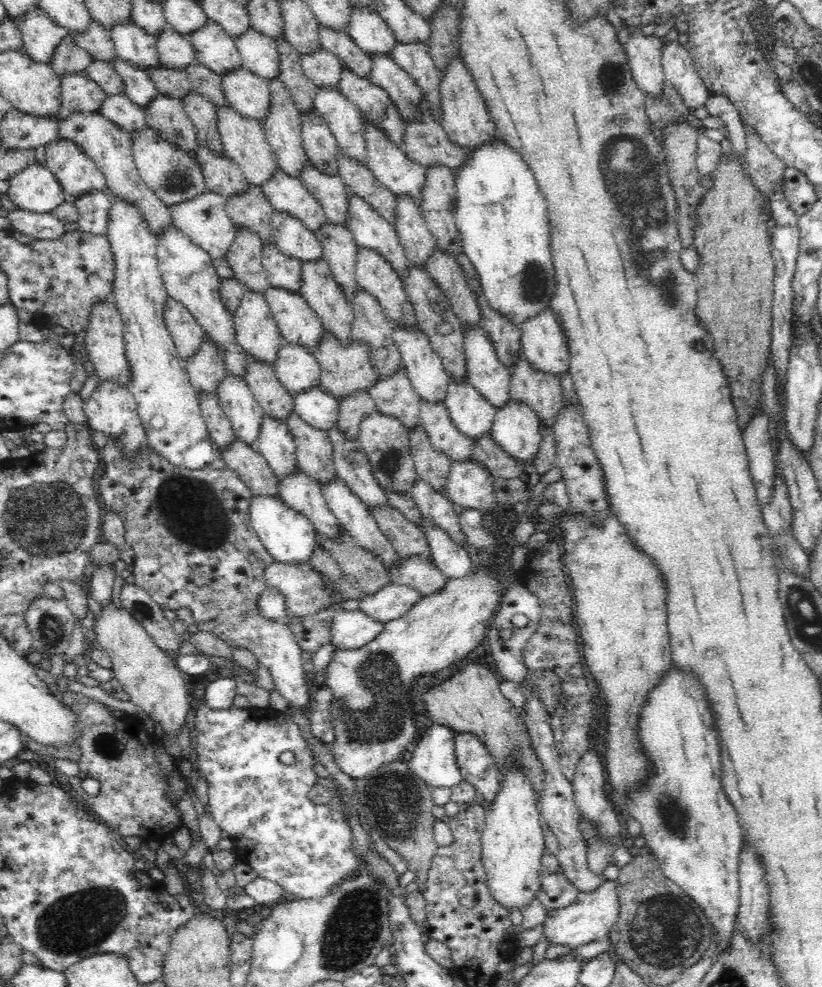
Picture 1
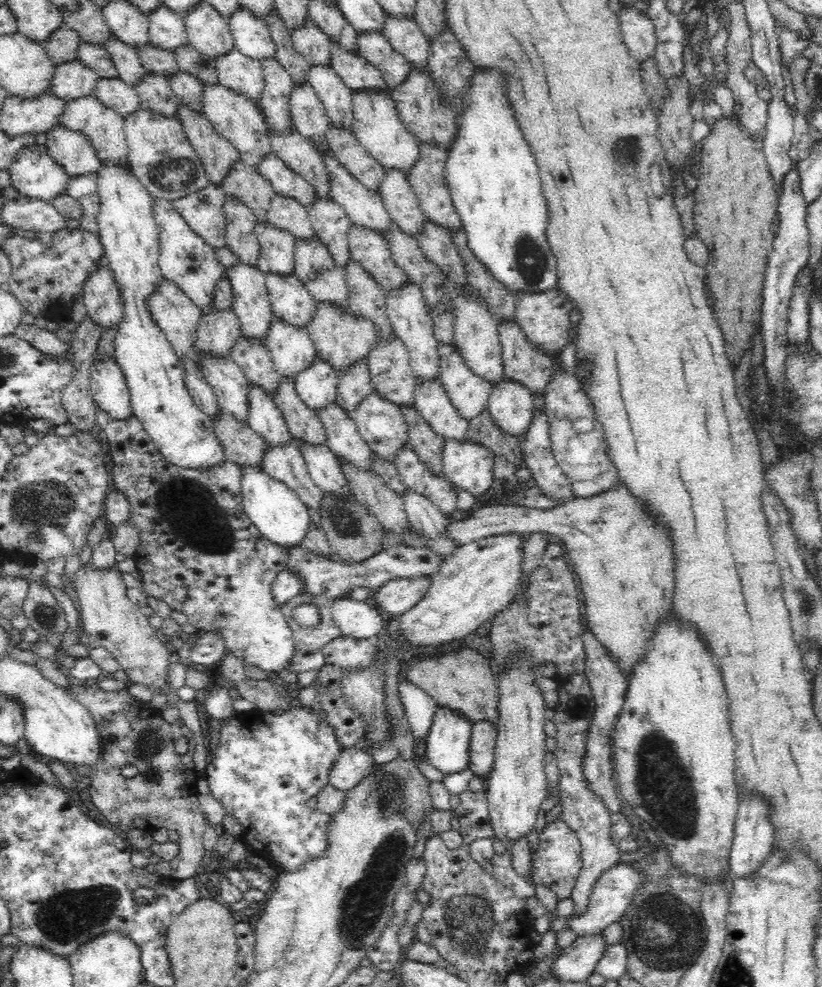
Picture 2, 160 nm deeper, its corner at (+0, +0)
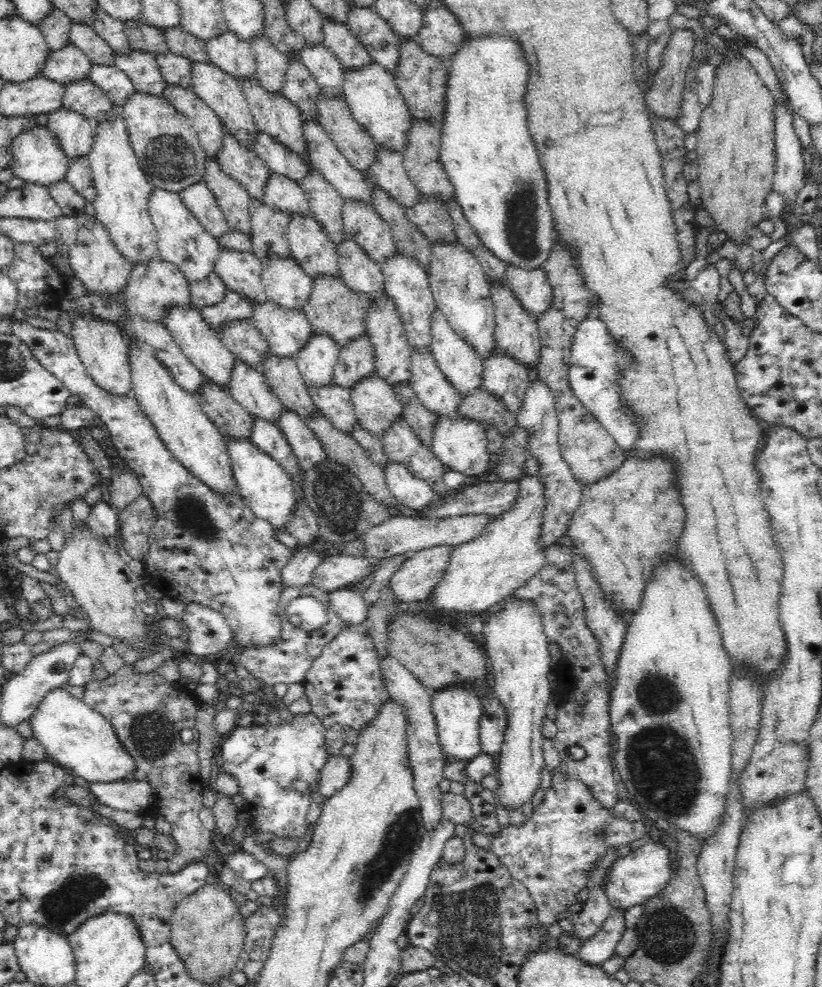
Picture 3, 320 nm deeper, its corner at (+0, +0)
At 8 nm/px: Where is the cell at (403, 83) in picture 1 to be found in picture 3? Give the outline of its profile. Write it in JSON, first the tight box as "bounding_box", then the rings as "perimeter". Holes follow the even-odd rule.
{"bounding_box":[347,5,400,74],"perimeter":[[[349,5],[347,25],[352,33],[363,43],[370,57],[395,74],[400,60],[400,44],[396,33],[392,31],[390,23],[382,19],[373,8],[358,8]]]}

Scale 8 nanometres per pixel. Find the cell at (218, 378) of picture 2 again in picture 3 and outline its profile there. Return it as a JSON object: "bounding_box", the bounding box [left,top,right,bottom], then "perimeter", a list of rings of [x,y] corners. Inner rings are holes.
{"bounding_box":[162,303,236,390],"perimeter":[[[190,303],[172,307],[167,311],[162,324],[170,331],[174,342],[206,378],[229,390],[230,375],[236,358],[234,353],[225,347],[218,333],[212,331],[210,324],[204,321],[200,309]]]}

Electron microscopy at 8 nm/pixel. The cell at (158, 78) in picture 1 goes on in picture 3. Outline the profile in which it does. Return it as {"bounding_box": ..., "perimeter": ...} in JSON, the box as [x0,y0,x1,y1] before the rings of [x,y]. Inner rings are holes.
{"bounding_box":[124,18,169,56],"perimeter":[[[143,18],[134,22],[125,22],[124,29],[131,49],[152,53],[153,56],[169,51],[163,36],[164,31],[146,23]]]}

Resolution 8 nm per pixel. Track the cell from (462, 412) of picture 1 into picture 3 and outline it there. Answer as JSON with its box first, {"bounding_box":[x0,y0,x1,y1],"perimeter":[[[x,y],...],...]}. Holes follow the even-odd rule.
{"bounding_box":[430,310,483,396],"perimeter":[[[434,310],[431,317],[431,344],[430,350],[440,367],[440,371],[448,378],[448,381],[456,387],[460,396],[469,395],[475,388],[482,385],[483,360],[478,356],[474,347],[466,342],[448,322],[446,316],[439,310]]]}

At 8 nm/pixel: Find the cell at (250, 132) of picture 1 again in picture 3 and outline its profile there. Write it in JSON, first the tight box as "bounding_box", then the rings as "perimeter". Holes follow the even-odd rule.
{"bounding_box":[191,62,258,149],"perimeter":[[[192,62],[191,89],[210,106],[210,109],[222,122],[224,130],[230,131],[230,134],[238,139],[238,143],[252,149],[258,129],[253,115],[250,113],[246,96],[234,76],[229,76],[212,62]]]}

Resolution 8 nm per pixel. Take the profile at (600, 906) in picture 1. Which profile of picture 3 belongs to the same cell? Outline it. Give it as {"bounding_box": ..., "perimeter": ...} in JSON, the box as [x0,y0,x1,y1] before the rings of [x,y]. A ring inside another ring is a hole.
{"bounding_box":[604,840,674,910],"perimeter":[[[650,840],[638,848],[631,849],[626,856],[618,858],[609,868],[604,892],[608,895],[610,905],[628,910],[631,906],[644,903],[654,894],[658,894],[674,876],[672,864],[674,864],[672,852],[661,841]]]}

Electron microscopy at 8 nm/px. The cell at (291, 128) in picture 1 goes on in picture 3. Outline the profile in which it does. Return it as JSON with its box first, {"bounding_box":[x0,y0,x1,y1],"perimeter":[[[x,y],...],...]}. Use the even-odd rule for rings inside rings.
{"bounding_box":[250,34,288,94],"perimeter":[[[265,34],[254,38],[250,45],[256,56],[254,77],[266,91],[271,94],[280,93],[286,84],[288,57],[279,52]]]}

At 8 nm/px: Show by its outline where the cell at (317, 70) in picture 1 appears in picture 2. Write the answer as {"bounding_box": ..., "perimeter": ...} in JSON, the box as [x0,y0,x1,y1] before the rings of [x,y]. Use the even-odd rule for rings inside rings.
{"bounding_box":[291,19,331,66],"perimeter":[[[306,19],[302,28],[292,30],[291,38],[297,52],[300,52],[310,66],[330,64],[331,39],[312,21]]]}

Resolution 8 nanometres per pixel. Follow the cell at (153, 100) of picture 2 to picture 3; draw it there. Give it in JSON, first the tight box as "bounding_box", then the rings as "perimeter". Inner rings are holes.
{"bounding_box":[115,49,167,97],"perimeter":[[[130,49],[124,56],[120,53],[115,53],[115,56],[115,66],[132,80],[135,90],[164,97],[167,83],[152,53]]]}

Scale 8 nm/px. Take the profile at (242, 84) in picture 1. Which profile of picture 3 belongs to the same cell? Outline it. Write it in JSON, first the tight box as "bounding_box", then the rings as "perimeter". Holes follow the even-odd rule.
{"bounding_box":[205,32,256,80],"perimeter":[[[232,32],[205,42],[210,62],[235,78],[248,80],[256,74],[256,56],[246,40],[240,40]]]}

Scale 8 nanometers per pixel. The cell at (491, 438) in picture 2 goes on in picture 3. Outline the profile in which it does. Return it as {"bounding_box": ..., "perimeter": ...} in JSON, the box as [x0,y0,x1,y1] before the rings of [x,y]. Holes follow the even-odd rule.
{"bounding_box":[457,385,517,438],"perimeter":[[[483,385],[462,397],[457,415],[474,419],[485,427],[496,427],[502,438],[517,424],[517,415],[508,411],[504,403],[488,392]]]}

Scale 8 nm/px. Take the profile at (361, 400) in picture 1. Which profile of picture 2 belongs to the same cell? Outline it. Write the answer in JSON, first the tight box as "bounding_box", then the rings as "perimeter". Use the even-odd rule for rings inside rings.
{"bounding_box":[335,358,372,415],"perimeter":[[[363,358],[341,372],[335,402],[350,415],[357,404],[360,404],[372,391],[368,361],[367,358]]]}

